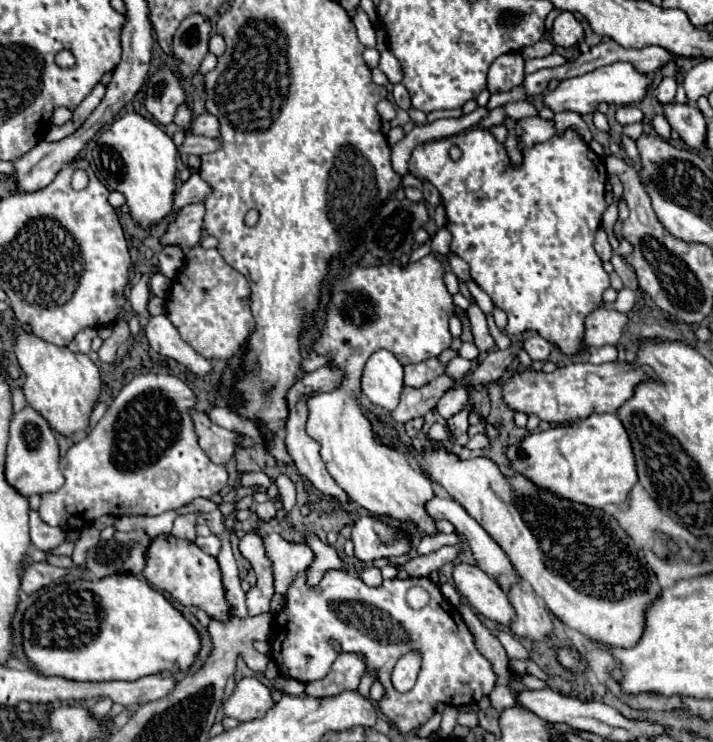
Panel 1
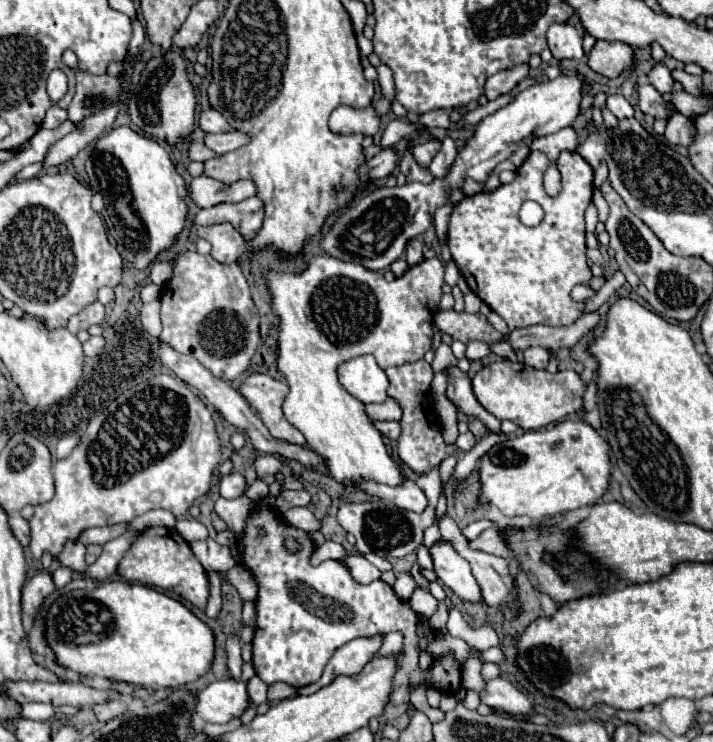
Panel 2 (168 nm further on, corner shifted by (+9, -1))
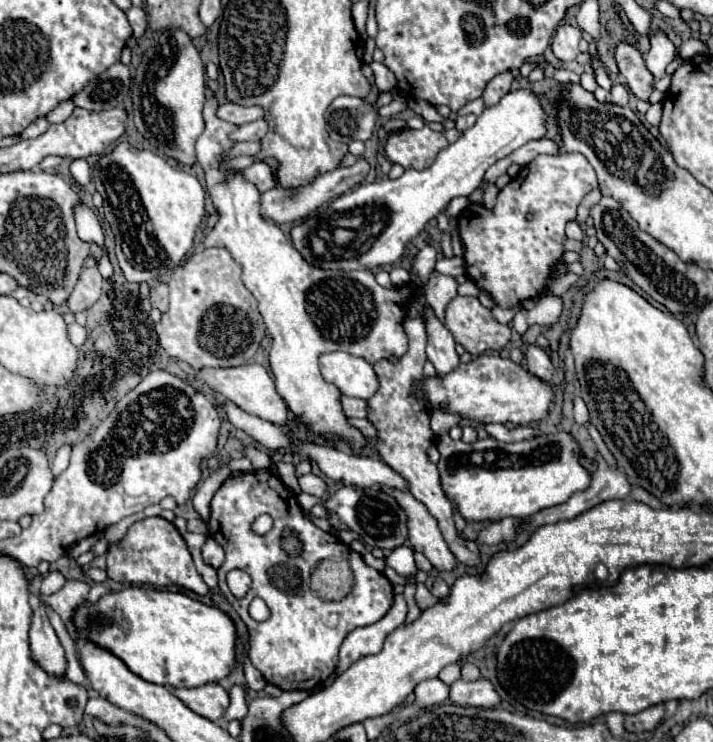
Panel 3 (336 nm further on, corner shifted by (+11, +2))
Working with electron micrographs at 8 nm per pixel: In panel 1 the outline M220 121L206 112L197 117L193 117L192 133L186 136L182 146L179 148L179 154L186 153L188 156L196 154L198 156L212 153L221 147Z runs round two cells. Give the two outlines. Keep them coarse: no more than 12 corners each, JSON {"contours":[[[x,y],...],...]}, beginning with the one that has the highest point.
{"contours":[[[206,112],[193,117],[193,135],[220,136],[220,121]],[[191,133],[185,137],[179,154],[201,156],[220,149],[219,137]]]}

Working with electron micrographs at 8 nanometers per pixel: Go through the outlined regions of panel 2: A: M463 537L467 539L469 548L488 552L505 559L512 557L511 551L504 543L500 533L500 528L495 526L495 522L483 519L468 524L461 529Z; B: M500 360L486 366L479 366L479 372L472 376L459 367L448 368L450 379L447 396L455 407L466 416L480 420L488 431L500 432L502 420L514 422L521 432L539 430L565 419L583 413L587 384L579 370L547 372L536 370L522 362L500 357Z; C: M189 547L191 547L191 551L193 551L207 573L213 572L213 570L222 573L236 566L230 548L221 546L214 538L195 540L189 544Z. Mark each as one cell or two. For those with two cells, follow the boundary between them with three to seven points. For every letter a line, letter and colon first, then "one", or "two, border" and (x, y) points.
A: two, border (494, 525), (486, 528), (468, 541)
B: two, border (471, 376), (470, 385), (475, 398), (500, 421)
C: one

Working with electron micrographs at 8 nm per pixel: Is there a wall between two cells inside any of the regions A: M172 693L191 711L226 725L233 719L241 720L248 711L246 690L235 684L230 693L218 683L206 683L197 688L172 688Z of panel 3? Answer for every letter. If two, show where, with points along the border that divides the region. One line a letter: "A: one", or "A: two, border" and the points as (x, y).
A: two, border (230, 693), (229, 703), (222, 714), (221, 722)

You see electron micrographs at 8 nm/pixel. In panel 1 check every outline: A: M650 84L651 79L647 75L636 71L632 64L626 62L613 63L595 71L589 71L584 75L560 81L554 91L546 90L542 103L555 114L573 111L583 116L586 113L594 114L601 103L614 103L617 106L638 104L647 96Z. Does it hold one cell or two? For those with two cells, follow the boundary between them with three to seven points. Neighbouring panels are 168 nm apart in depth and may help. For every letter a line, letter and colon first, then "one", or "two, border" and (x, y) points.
A: one

